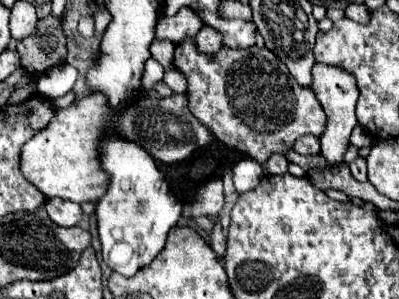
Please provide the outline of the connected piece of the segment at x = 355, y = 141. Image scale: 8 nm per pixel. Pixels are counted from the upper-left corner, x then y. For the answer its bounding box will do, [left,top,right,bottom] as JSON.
[351,124,371,148]

